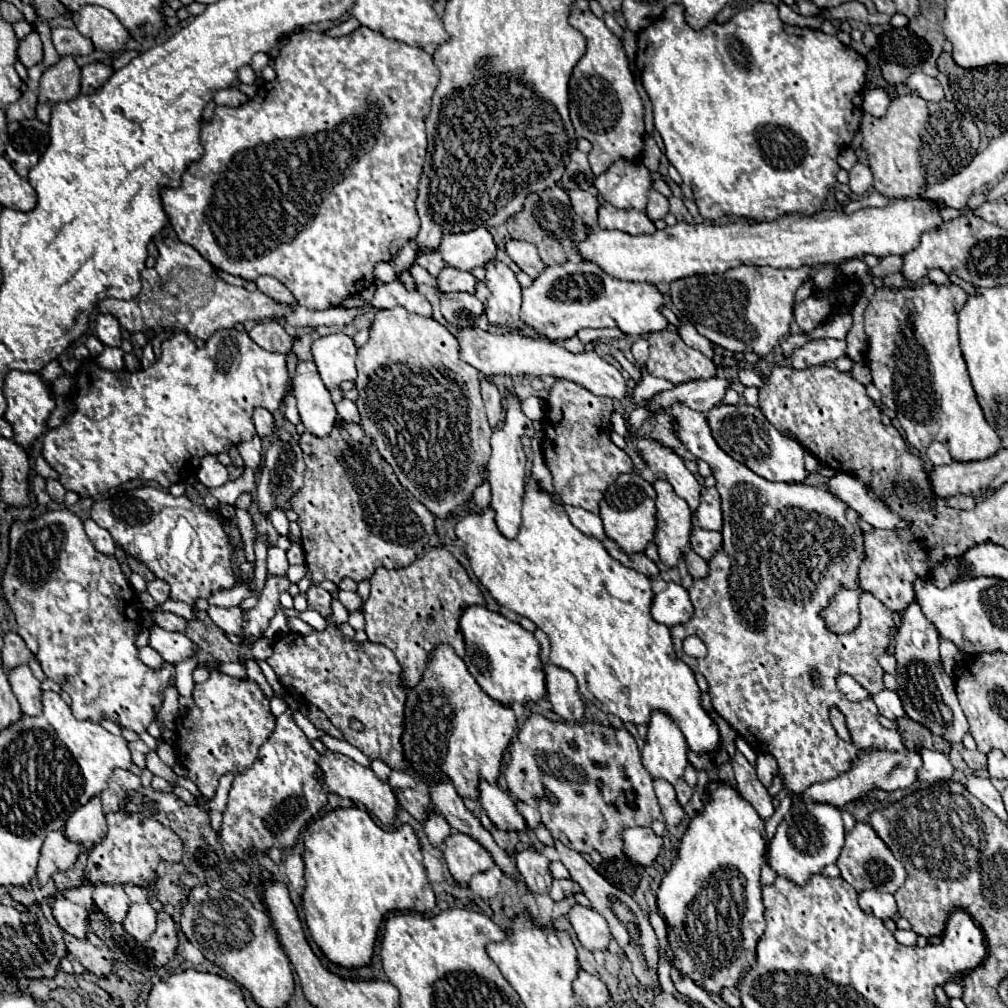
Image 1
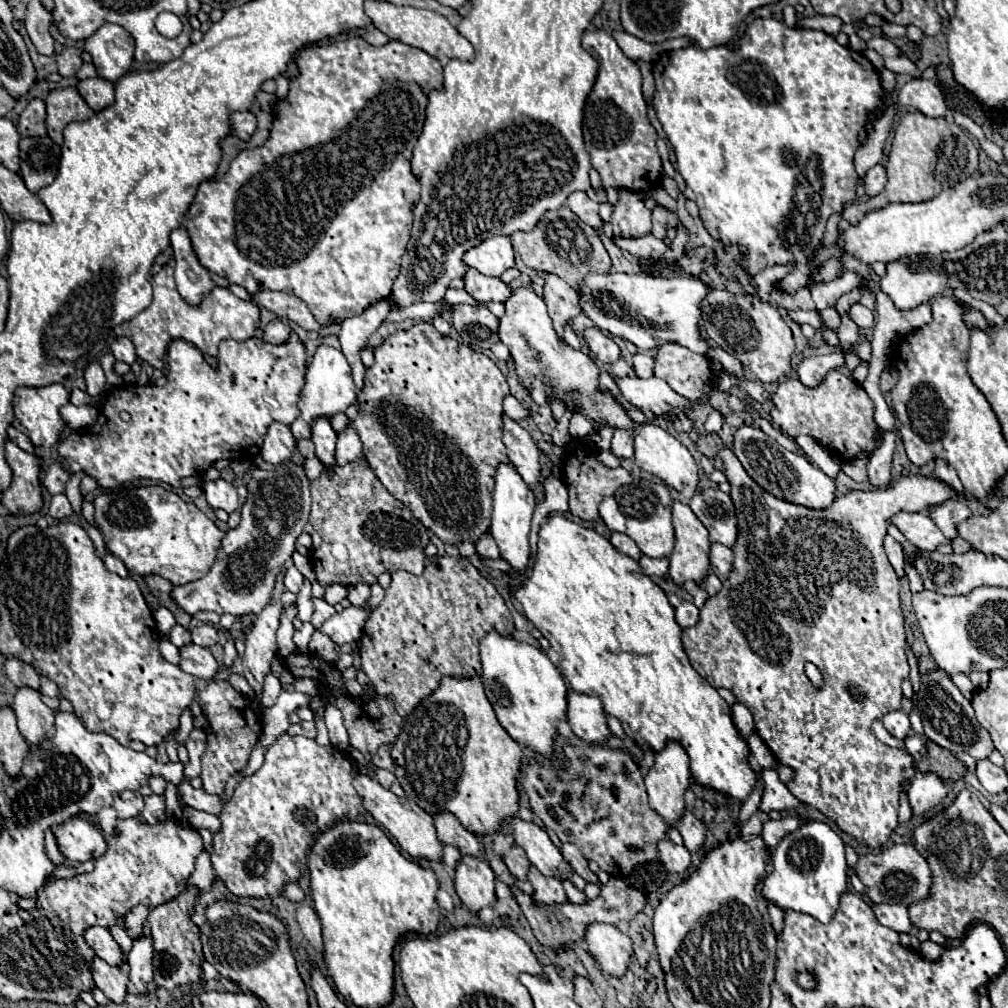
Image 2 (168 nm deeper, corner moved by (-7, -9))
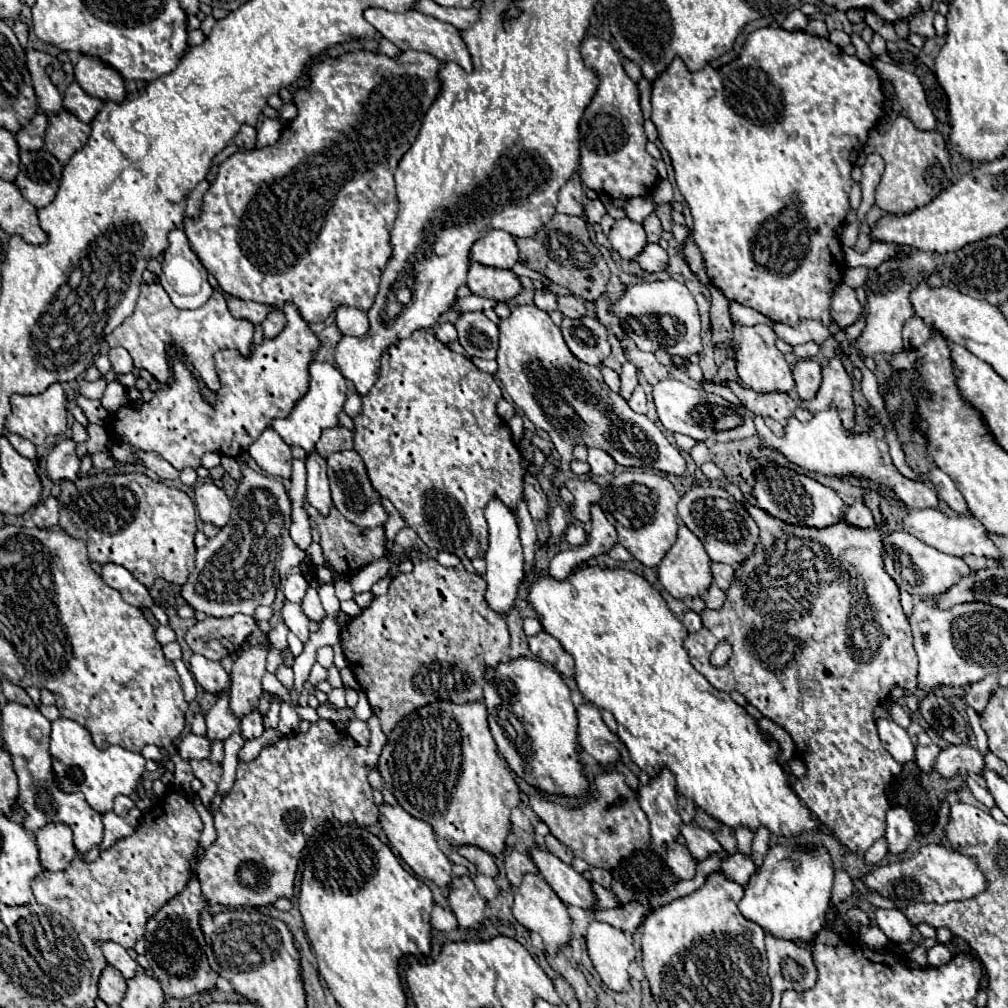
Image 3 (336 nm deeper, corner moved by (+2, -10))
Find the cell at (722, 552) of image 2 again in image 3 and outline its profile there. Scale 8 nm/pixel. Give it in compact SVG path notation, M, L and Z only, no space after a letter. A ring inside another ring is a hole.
M712 563L712 575L714 575L714 581L718 583L718 587L722 591L728 591L728 587L734 579L734 569L724 563Z

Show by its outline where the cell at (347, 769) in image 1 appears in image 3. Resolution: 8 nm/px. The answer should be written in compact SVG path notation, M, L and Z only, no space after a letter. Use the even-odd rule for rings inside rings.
M382 803L380 805L380 823L392 843L392 847L400 853L400 857L410 865L410 869L424 879L434 881L438 887L450 887L452 885L452 863L446 859L446 855L440 851L438 843L436 843L436 835L432 831L432 827L426 821L420 821L412 815L408 815L400 805L392 807Z

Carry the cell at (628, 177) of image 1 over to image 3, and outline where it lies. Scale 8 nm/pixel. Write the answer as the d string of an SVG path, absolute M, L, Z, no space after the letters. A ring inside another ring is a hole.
M630 219L614 221L614 227L608 239L610 239L612 249L616 249L618 255L626 261L634 261L646 247L646 235L644 235L642 225Z

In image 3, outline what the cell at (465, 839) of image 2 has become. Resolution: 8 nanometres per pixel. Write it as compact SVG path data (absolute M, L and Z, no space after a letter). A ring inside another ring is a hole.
M464 845L464 847L460 847L458 851L460 851L460 855L466 857L472 865L476 865L478 873L482 873L482 875L486 875L486 877L496 877L496 875L498 875L496 859L494 859L490 853L482 851L482 849L478 849L478 847L470 847L470 845Z

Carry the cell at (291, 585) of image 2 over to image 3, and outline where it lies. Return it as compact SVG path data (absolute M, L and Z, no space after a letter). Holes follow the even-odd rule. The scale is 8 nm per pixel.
M292 573L288 575L288 579L284 581L284 595L288 601L292 603L302 603L304 595L306 595L306 589L308 589L308 583L306 579L302 577L302 573Z

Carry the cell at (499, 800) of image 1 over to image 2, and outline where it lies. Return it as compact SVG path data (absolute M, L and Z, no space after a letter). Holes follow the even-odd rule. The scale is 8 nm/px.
M513 816L511 820L511 830L515 844L521 846L531 860L533 866L537 866L539 872L555 876L555 878L567 878L569 876L569 866L563 862L561 852L555 848L551 838L547 836L545 830L541 830L537 824L521 820L519 816Z

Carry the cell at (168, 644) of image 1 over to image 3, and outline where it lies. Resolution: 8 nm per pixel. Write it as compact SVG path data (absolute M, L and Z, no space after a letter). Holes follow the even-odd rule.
M194 653L190 657L190 671L202 689L212 695L222 695L230 687L230 675L224 671L224 667L206 659L204 655Z

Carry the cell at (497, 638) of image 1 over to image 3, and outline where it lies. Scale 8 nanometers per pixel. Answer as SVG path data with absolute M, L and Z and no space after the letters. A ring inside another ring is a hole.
M528 657L500 663L496 669L486 671L484 699L498 751L520 779L546 795L588 795L588 779L578 757L576 707L558 671Z

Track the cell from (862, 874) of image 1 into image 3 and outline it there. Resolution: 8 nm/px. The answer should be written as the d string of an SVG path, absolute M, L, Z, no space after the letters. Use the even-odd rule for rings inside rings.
M938 845L922 847L918 853L912 855L912 859L878 865L870 869L870 873L864 873L860 879L862 883L878 891L882 897L892 899L900 911L914 903L948 903L958 899L970 899L988 887L988 879L984 877L974 857Z

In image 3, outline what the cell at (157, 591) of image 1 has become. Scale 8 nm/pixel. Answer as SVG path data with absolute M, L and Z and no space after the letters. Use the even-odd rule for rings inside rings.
M248 455L240 457L238 463L242 467L242 481L236 489L236 495L232 499L232 515L226 527L220 529L220 533L210 539L202 549L196 553L196 569L190 573L186 585L182 587L182 597L198 611L204 611L206 615L212 617L232 617L236 613L246 613L252 615L258 605L272 605L276 591L282 583L282 579L300 565L300 561L306 559L306 553L300 551L290 535L290 499L286 495L286 489L280 479L270 477L270 475L260 475L252 471L248 465Z

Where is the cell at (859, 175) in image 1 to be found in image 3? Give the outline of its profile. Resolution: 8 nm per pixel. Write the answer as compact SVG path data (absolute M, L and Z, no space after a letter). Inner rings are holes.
M868 153L866 155L866 163L862 165L862 203L860 203L860 211L870 211L870 207L874 205L874 191L876 185L880 183L880 177L884 173L884 159L878 153Z

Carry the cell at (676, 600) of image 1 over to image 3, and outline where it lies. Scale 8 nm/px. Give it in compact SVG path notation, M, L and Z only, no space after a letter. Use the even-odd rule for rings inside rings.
M686 611L684 617L682 617L682 623L684 627L690 631L690 633L696 633L702 629L702 621L700 621L700 615L694 613L694 611Z

